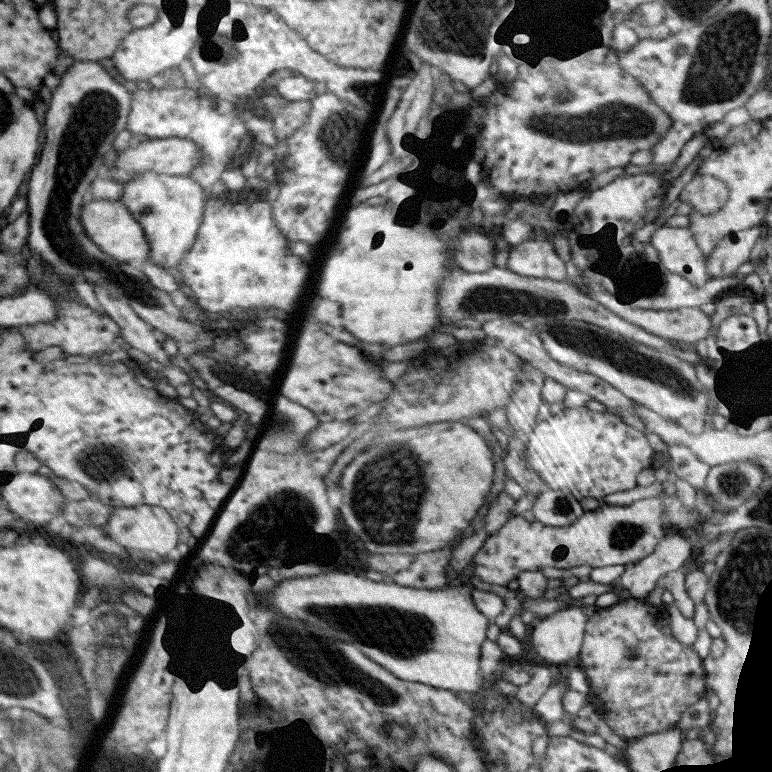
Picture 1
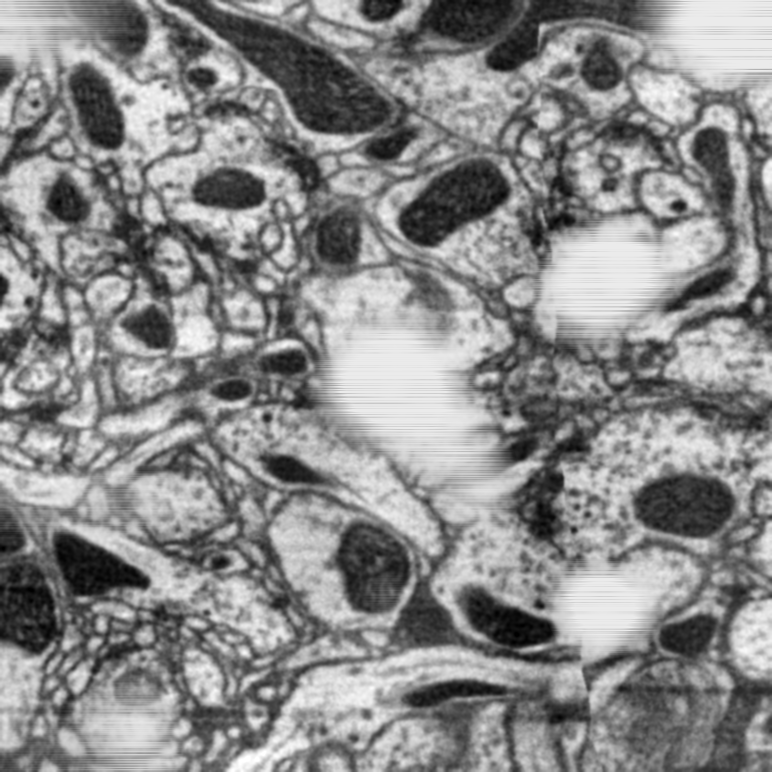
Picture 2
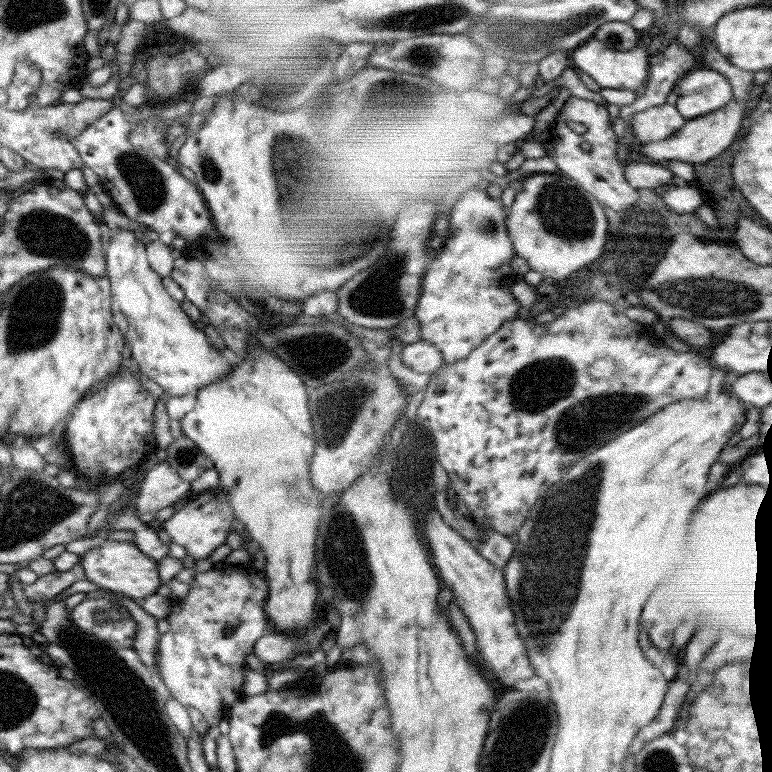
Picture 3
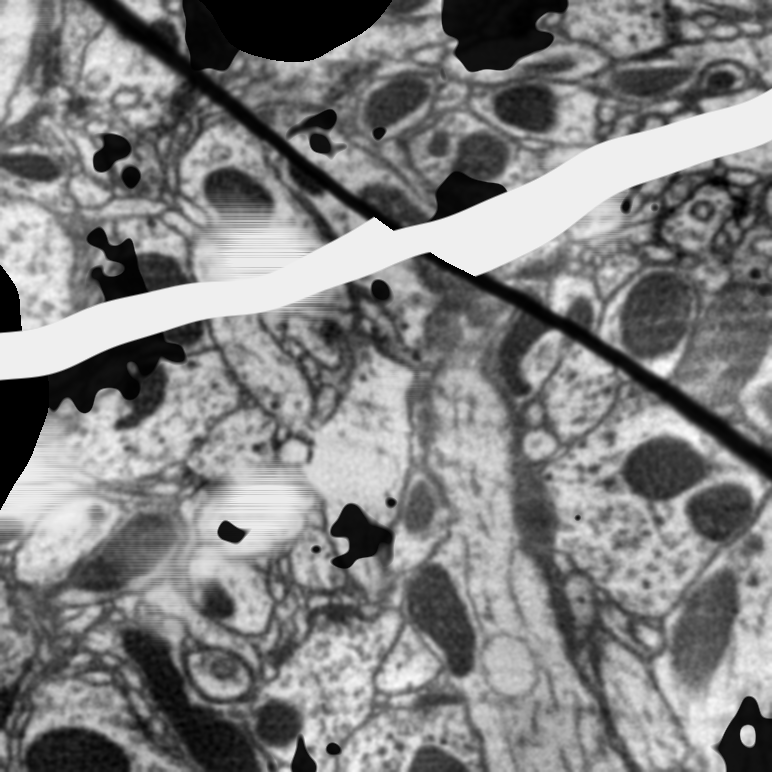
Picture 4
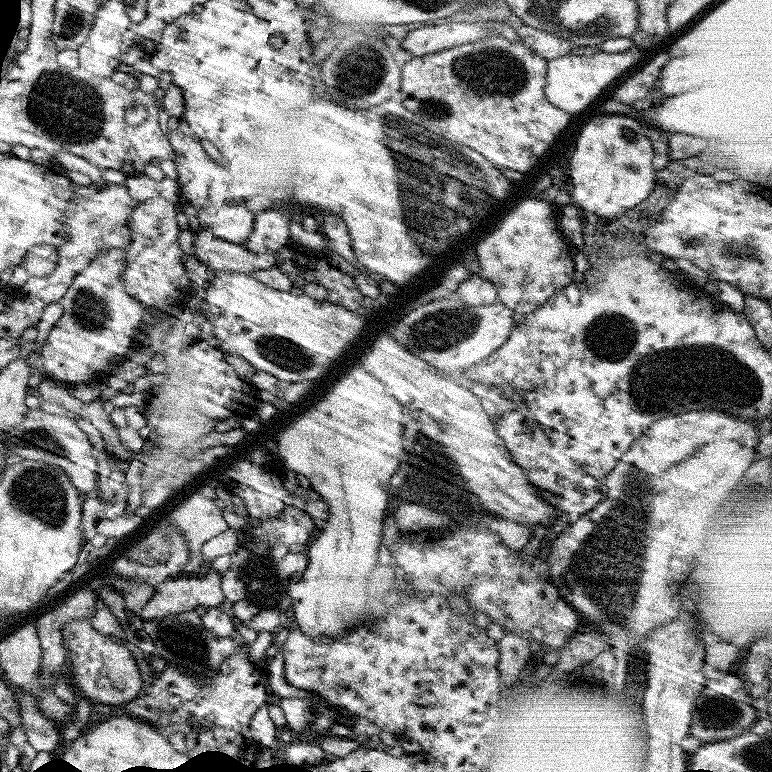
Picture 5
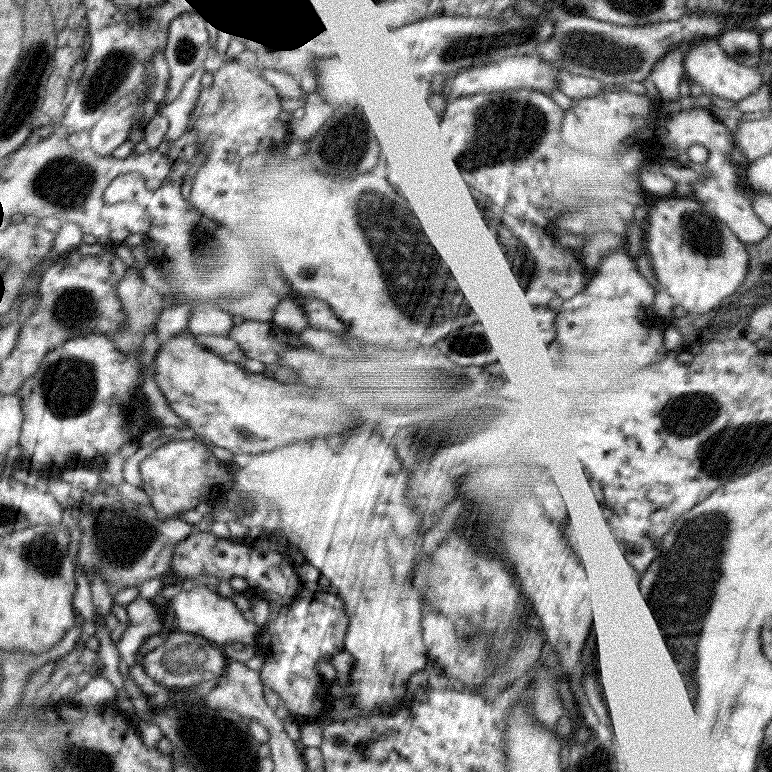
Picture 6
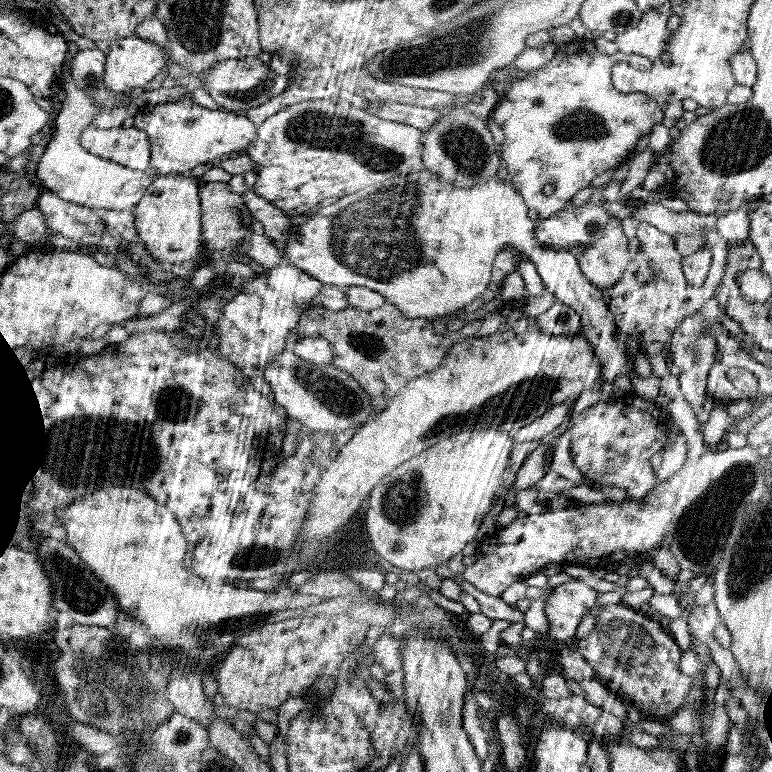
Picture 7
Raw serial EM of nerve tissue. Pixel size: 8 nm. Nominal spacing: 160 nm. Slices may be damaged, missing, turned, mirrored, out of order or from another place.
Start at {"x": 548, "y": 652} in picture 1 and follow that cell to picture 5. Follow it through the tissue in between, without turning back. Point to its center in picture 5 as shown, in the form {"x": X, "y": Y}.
{"x": 198, "y": 518}

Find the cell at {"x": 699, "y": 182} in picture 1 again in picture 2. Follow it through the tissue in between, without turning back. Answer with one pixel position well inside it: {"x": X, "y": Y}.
{"x": 83, "y": 250}

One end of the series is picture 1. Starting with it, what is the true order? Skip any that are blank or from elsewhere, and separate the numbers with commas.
1, 2, 7, 5, 6, 3, 4

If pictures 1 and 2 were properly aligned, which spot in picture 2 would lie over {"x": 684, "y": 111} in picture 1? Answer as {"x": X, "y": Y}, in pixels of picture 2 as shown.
{"x": 126, "y": 161}

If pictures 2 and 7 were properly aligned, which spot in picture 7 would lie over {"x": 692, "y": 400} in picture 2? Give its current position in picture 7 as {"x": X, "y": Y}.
{"x": 94, "y": 342}

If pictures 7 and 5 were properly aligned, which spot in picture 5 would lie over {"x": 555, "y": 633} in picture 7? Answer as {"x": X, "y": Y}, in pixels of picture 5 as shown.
{"x": 211, "y": 554}

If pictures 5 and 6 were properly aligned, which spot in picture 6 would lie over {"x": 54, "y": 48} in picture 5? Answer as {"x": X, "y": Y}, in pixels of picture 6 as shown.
{"x": 71, "y": 126}

